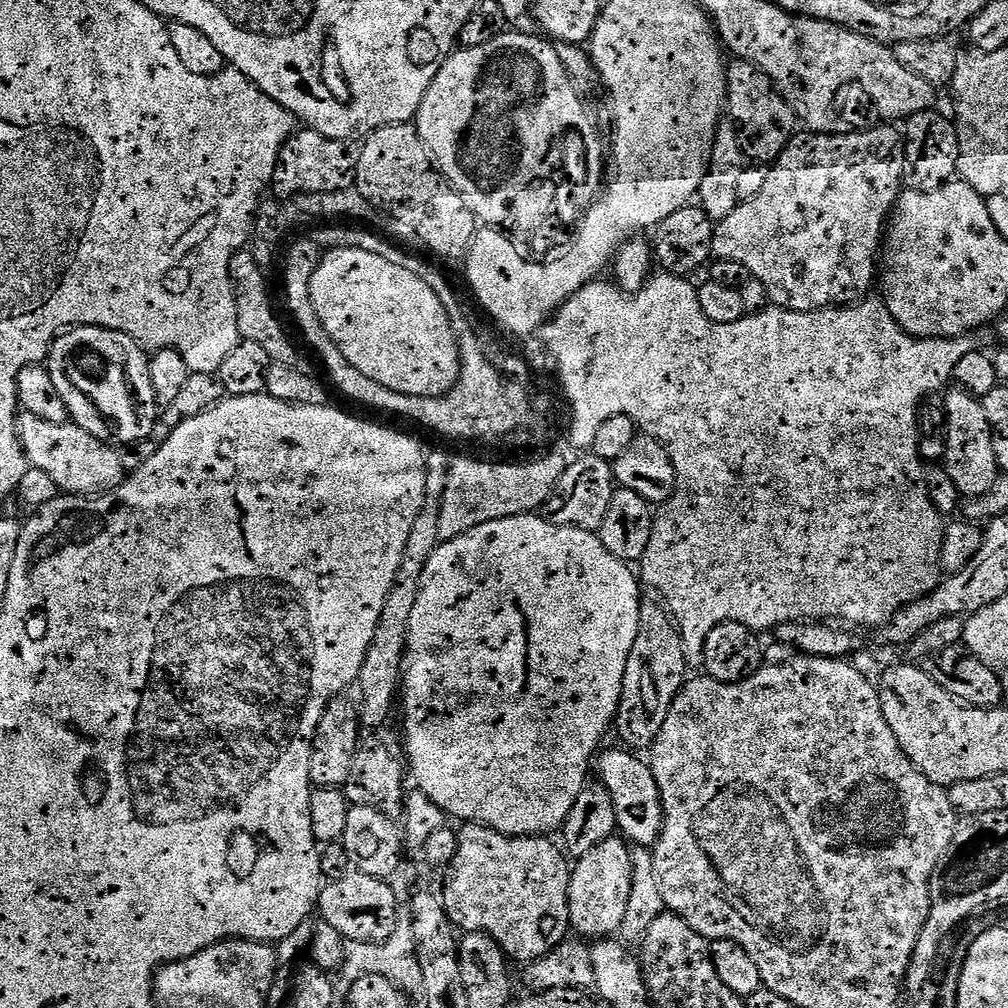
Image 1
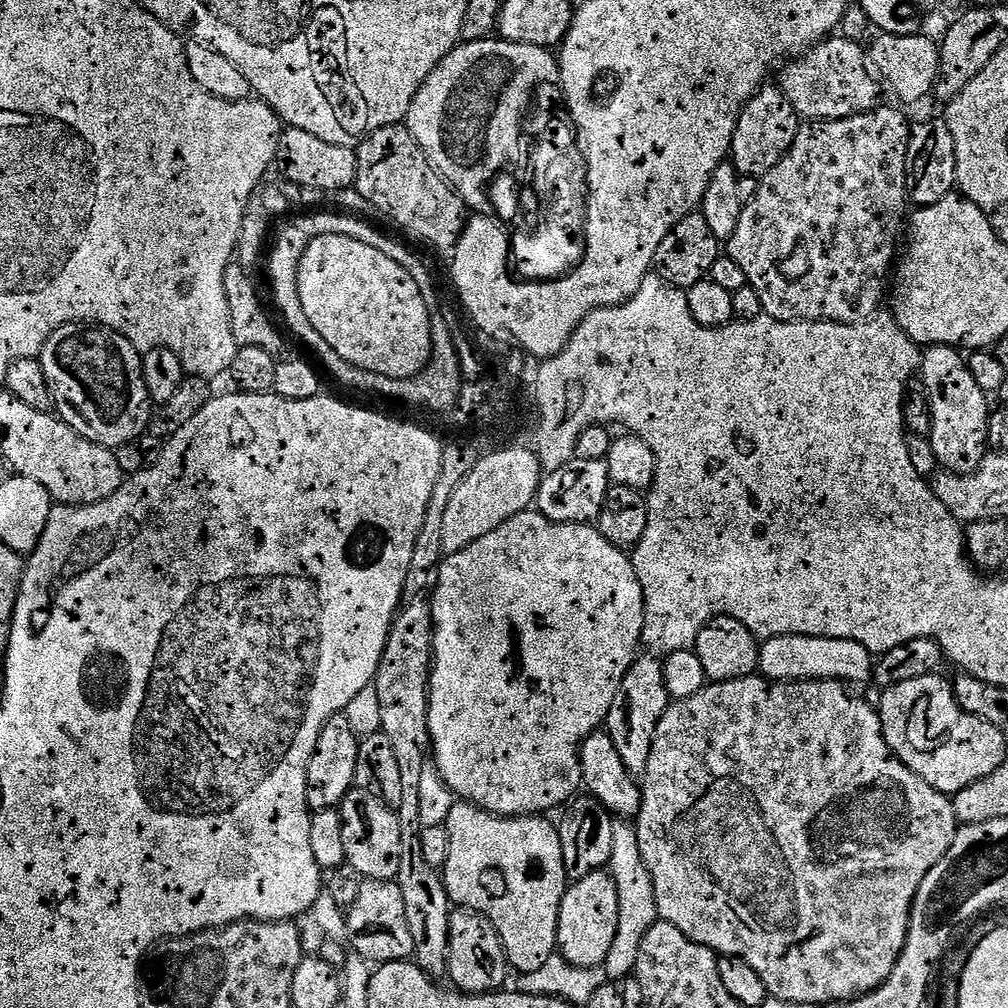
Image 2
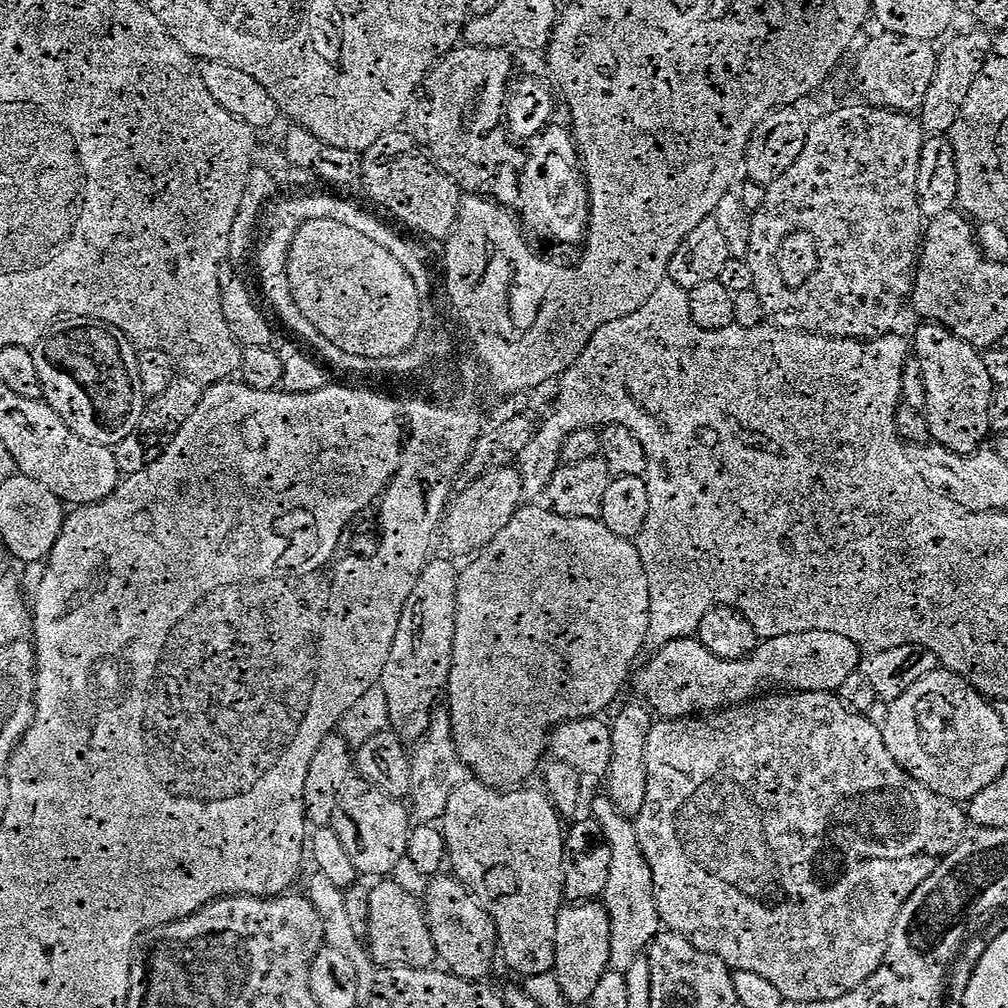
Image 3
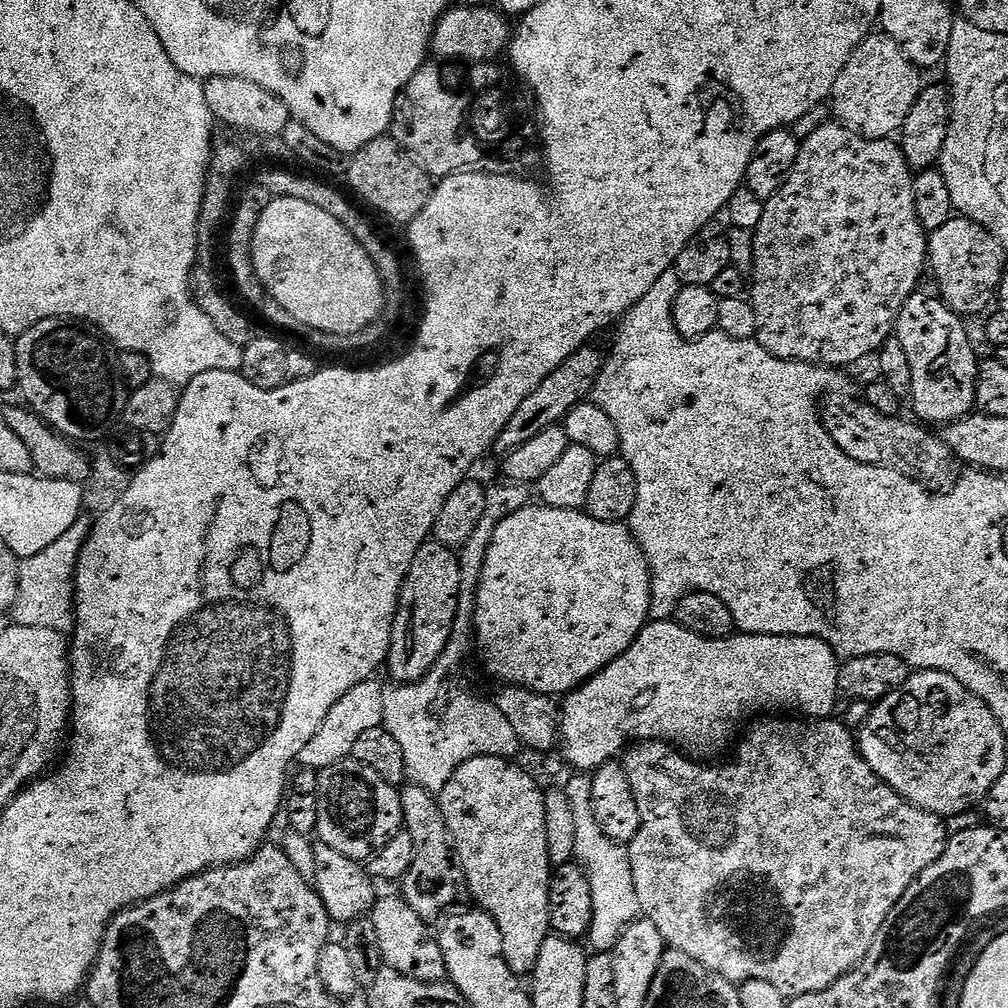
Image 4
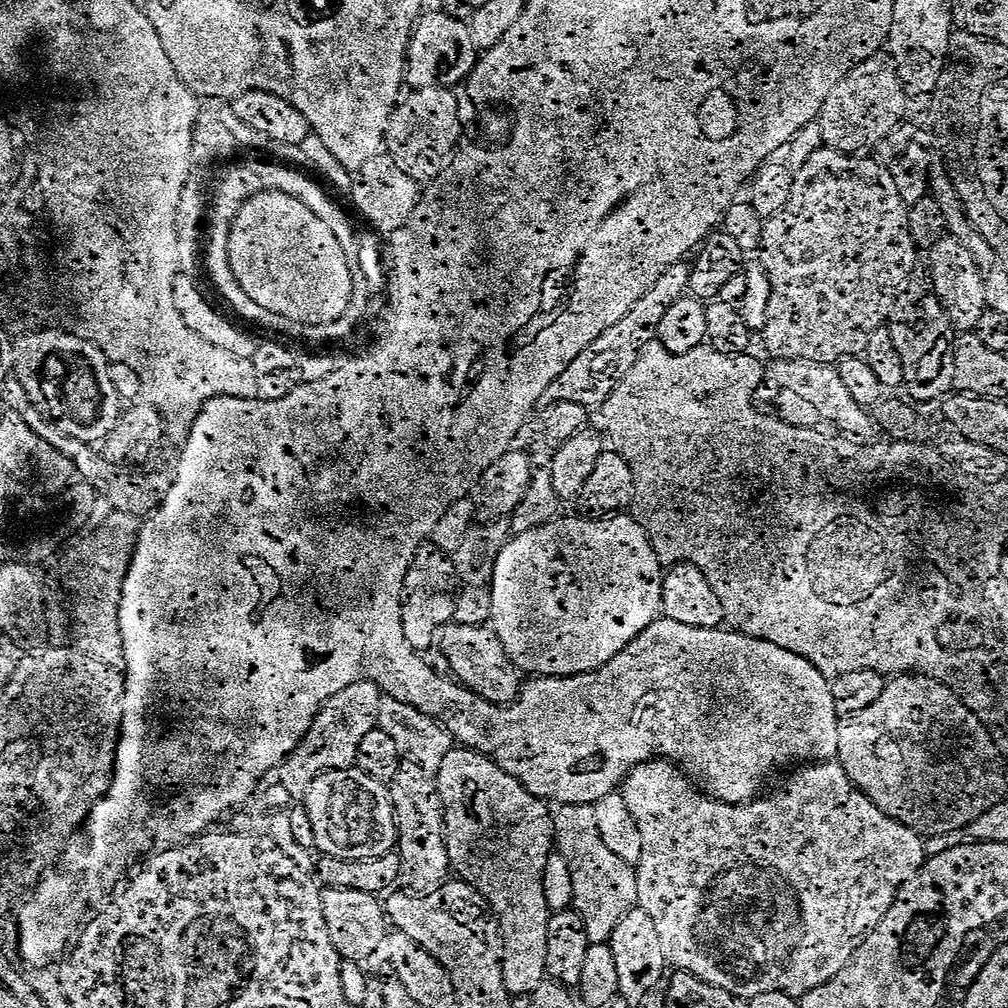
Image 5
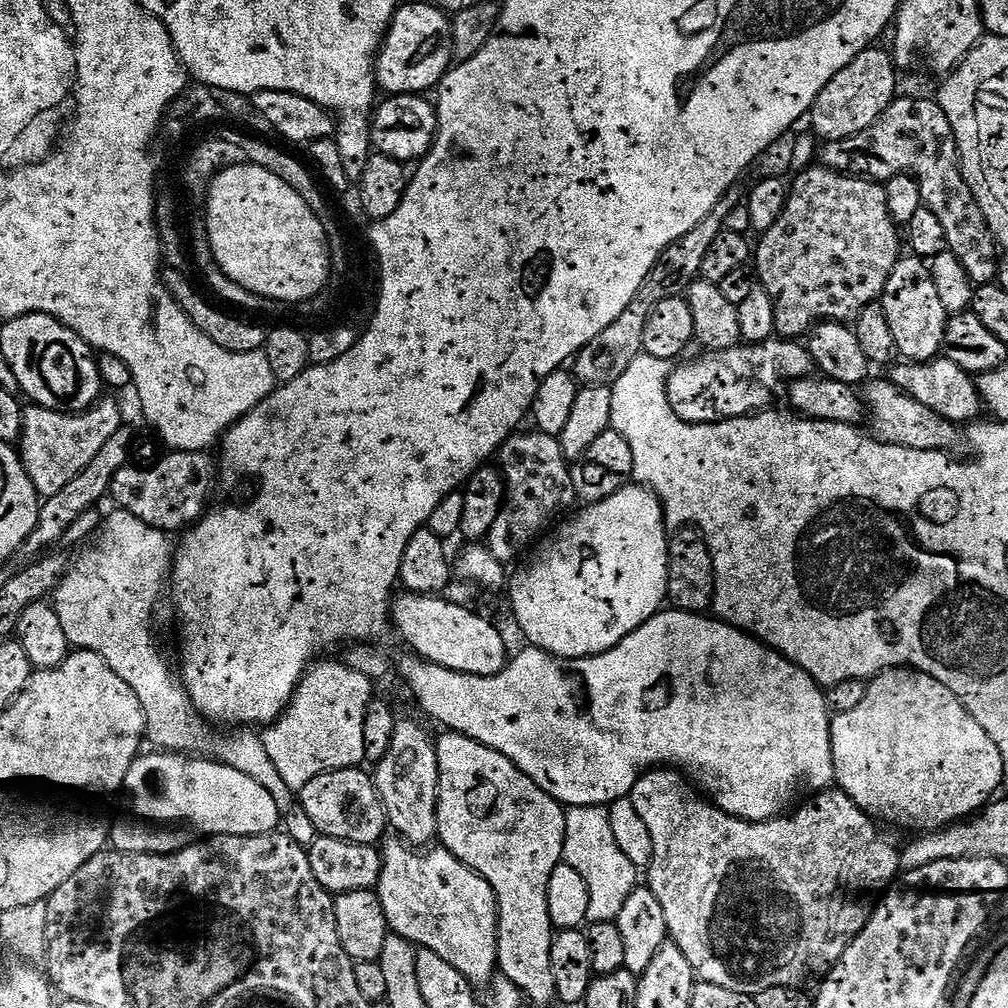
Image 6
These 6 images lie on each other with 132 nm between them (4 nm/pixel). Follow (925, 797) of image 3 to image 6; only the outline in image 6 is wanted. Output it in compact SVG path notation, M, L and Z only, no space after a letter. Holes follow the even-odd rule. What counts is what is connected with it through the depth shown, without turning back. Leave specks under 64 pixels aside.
M676 770L645 771L632 788L630 799L634 802L634 810L638 810L642 822L646 822L646 830L650 830L650 842L654 842L654 854L650 865L652 877L646 880L646 884L651 888L654 898L658 898L658 906L662 906L662 914L666 914L666 926L670 939L678 946L678 950L682 950L682 954L686 956L686 962L690 962L692 971L703 983L722 986L722 990L734 990L743 996L755 998L763 991L774 987L799 989L807 980L814 979L815 981L823 977L828 969L839 960L846 946L850 946L852 939L863 930L864 923L868 921L870 909L873 907L874 897L883 893L897 879L901 871L897 845L894 846L890 841L884 840L883 834L876 829L877 821L867 812L863 812L845 792L840 791L836 786L805 799L791 814L781 814L772 820L759 822L739 820L736 816L728 815L727 812L705 799Z

